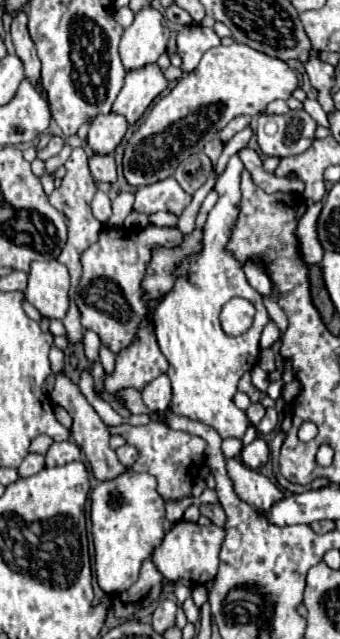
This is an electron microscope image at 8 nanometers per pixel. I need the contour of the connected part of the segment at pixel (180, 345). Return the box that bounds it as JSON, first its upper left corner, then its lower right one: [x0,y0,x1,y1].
[152,156,270,439]

